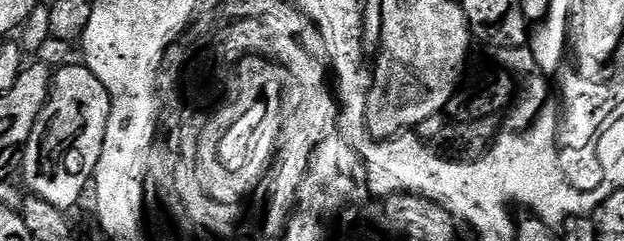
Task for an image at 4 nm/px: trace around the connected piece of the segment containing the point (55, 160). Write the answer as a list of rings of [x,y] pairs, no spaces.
[[[84,65],[62,67],[53,72],[46,106],[20,155],[22,179],[33,198],[48,201],[48,205],[63,213],[81,201],[100,161],[109,111],[110,94]]]

